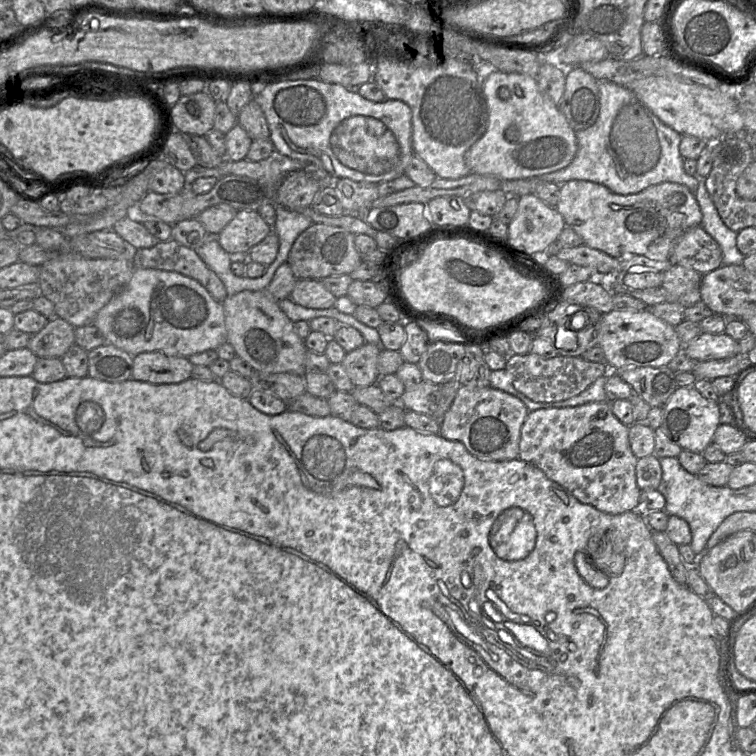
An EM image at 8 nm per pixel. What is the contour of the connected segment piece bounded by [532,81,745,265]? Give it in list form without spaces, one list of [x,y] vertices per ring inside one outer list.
[[[599,81],[598,88],[599,88],[599,97],[600,97],[599,117],[598,117],[597,121],[589,128],[586,128],[586,129],[580,130],[580,131],[576,131],[578,149],[577,149],[577,153],[576,153],[574,159],[572,160],[572,162],[567,167],[565,167],[563,169],[557,170],[554,172],[550,172],[547,174],[543,174],[542,176],[532,177],[532,178],[540,178],[541,181],[552,182],[552,183],[556,183],[558,185],[561,185],[561,184],[571,181],[571,180],[586,180],[586,181],[590,181],[590,182],[594,182],[597,184],[604,185],[607,188],[609,188],[612,192],[614,192],[616,194],[620,194],[620,195],[637,194],[650,186],[661,184],[663,182],[673,182],[673,183],[685,185],[696,196],[697,202],[699,204],[699,207],[700,207],[701,213],[702,213],[701,226],[718,243],[718,245],[720,246],[720,248],[722,250],[722,264],[723,265],[731,265],[731,264],[741,265],[744,260],[745,255],[743,255],[739,251],[739,249],[737,248],[737,245],[736,245],[737,232],[728,228],[725,225],[725,223],[723,222],[723,220],[721,219],[721,217],[718,213],[718,210],[715,207],[715,204],[714,204],[714,202],[713,202],[713,200],[712,200],[712,198],[706,188],[706,185],[705,185],[706,178],[699,178],[699,181],[698,181],[696,177],[690,176],[684,171],[684,168],[683,168],[684,158],[681,156],[681,154],[679,152],[679,146],[680,146],[680,142],[682,139],[682,135],[680,133],[678,133],[677,131],[675,131],[674,129],[672,129],[671,127],[664,124],[648,108],[648,106],[646,106],[631,90],[627,89],[626,87],[617,85],[617,84],[615,84],[613,82],[609,82],[609,81]]]

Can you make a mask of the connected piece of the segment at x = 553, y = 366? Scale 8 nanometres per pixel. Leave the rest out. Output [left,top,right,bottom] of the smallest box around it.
[505,354,610,402]

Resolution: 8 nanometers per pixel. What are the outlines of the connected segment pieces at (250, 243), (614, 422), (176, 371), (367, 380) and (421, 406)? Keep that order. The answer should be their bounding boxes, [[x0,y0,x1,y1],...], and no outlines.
[[216,210,272,257],[518,401,641,515],[131,352,192,384],[341,342,381,387],[400,380,464,424]]

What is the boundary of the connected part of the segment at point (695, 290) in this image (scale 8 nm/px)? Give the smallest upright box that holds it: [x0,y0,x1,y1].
[663,264,702,307]

